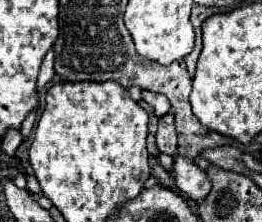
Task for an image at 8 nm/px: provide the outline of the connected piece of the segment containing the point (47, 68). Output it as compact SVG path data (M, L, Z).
M49 50L47 56L45 56L45 60L43 60L43 64L41 64L39 86L45 86L45 84L53 78L53 74L55 74L55 70L53 70L53 62L55 62L55 54L53 54L53 50Z

